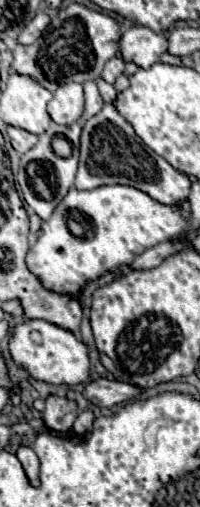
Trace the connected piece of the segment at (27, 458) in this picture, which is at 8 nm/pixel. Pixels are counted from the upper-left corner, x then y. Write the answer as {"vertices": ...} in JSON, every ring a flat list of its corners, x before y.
{"vertices":[[20,446,18,450,16,450,16,456,18,456,18,460,22,462,22,466,24,466,24,470,26,470,26,474,28,474,28,478,30,478,30,482,34,484,34,486,38,486,38,456,36,456,36,452,30,448,30,446]]}

